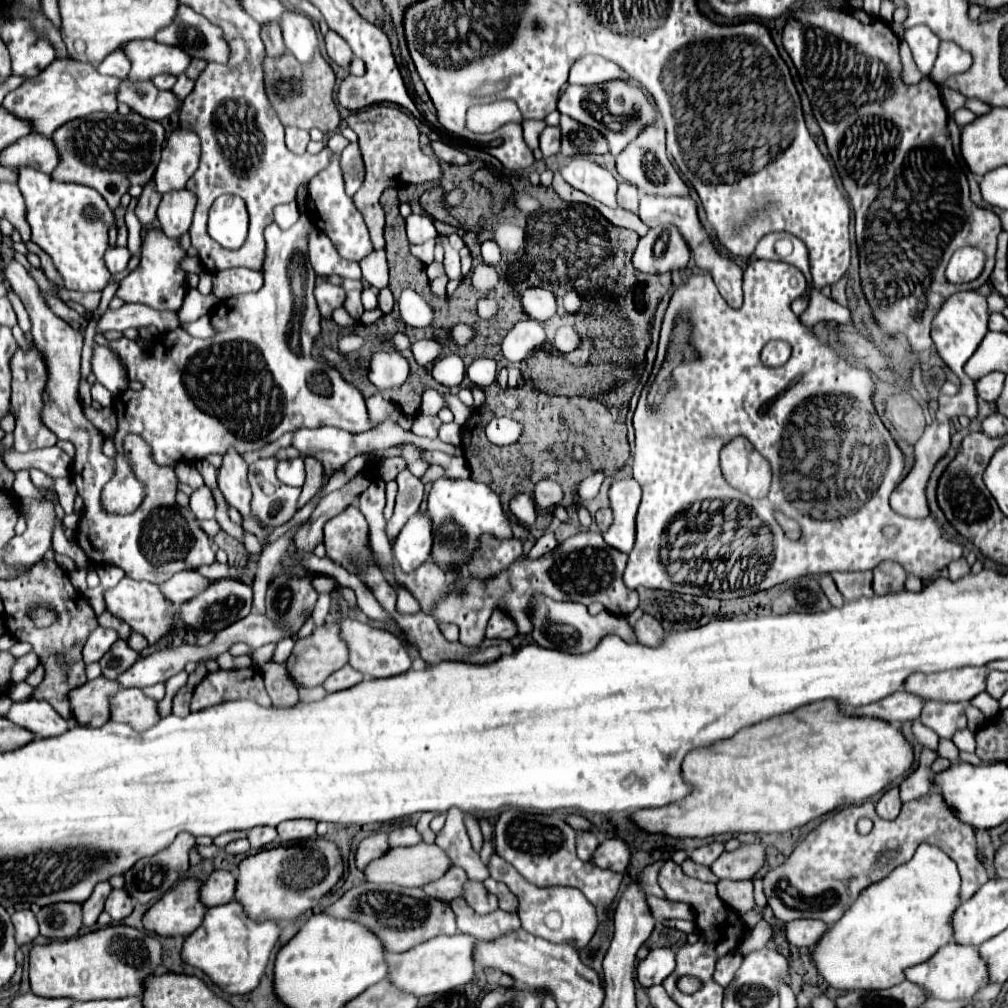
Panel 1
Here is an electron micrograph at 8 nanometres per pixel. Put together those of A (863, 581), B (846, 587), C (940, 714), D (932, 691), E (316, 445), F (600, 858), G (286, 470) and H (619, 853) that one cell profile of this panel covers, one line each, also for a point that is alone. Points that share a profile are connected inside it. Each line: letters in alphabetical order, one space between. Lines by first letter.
A B
C
D
E
F H
G

